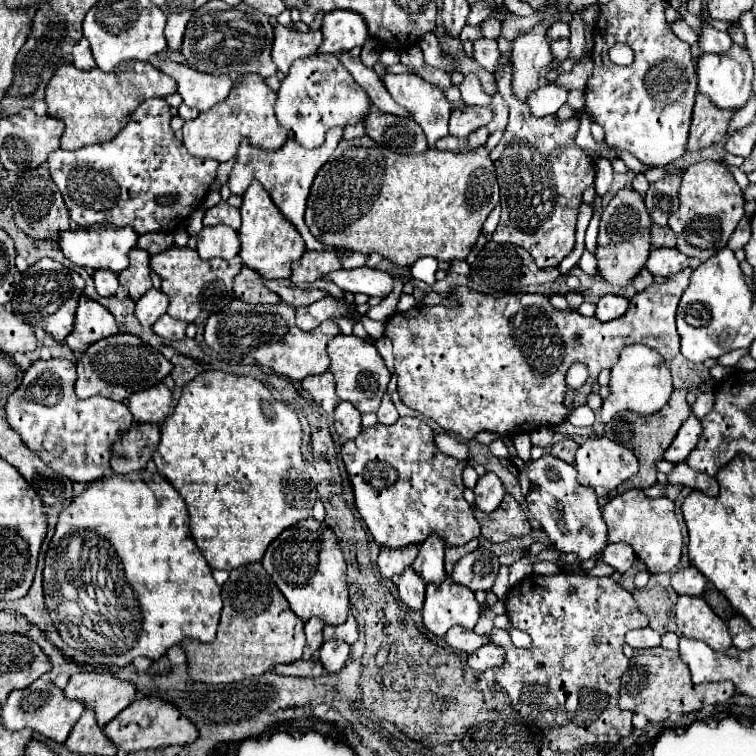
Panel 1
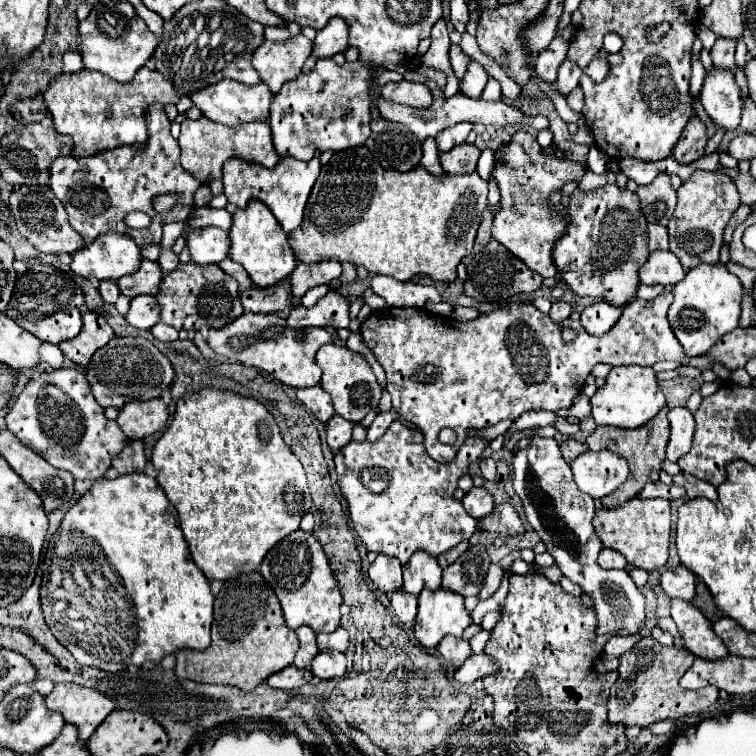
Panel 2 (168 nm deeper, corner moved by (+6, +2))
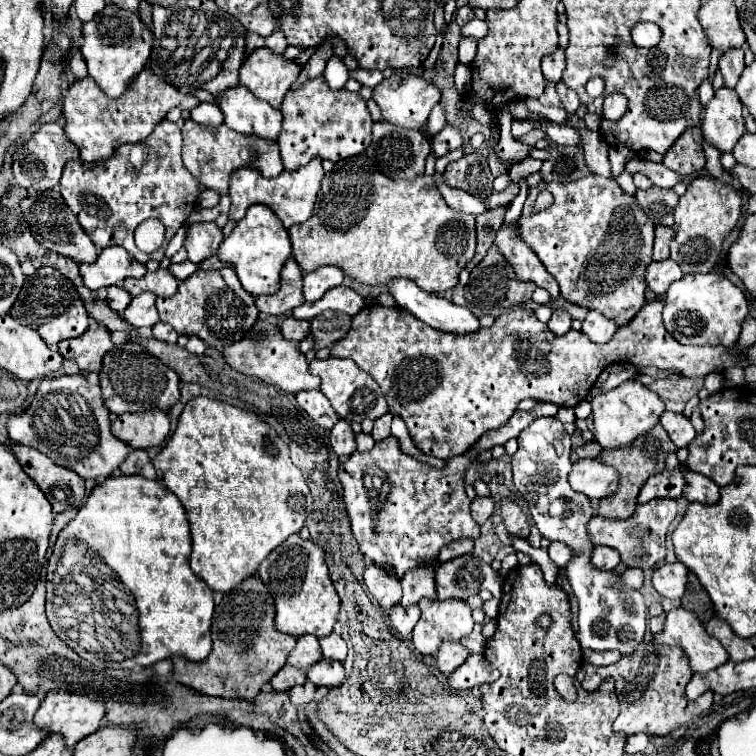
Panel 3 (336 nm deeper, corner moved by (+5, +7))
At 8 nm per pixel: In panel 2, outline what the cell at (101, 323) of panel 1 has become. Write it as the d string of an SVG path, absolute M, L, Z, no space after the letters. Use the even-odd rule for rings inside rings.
M90 310L82 314L82 322L84 324L82 324L80 334L68 342L60 342L58 346L64 352L64 356L70 358L76 366L86 368L92 354L100 346L106 346L106 342L114 336L114 330L110 328L104 316L90 312Z

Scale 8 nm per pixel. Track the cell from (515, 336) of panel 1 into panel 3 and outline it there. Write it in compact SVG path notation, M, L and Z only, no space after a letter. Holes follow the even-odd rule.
M661 301L647 303L629 325L617 329L615 337L607 345L597 345L589 341L585 333L575 329L561 337L553 335L547 325L535 317L533 311L523 307L511 309L509 313L497 317L493 327L483 327L481 333L461 337L455 333L425 327L423 321L417 321L417 317L401 307L387 309L383 305L367 305L351 317L351 329L341 341L333 345L331 357L353 359L365 373L369 373L379 383L391 415L397 415L405 421L415 445L423 453L451 459L455 455L467 453L487 431L505 425L515 413L519 401L523 401L525 397L567 397L567 405L575 407L587 397L607 365L655 365L659 369L677 369L685 377L705 377L719 367L733 367L735 359L741 357L731 355L729 349L723 347L685 347L673 341L673 337L669 337L667 329L663 327L661 309Z

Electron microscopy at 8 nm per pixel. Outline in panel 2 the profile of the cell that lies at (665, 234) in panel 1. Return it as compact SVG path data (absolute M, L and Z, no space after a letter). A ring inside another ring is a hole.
M648 224L648 246L650 250L658 250L658 248L668 248L668 230L666 226L660 224Z

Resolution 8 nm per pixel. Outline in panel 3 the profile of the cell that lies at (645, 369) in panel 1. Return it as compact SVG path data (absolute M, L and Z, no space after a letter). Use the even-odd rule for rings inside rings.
M625 381L617 389L611 389L591 401L593 405L593 423L595 423L595 439L603 449L619 449L631 445L639 435L651 431L657 423L661 413L665 411L663 401L657 393L649 391L641 383Z

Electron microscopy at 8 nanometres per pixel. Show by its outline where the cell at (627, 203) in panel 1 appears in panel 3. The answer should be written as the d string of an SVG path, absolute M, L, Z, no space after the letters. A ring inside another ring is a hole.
M589 175L571 183L545 183L533 185L529 189L529 197L525 201L523 213L517 223L519 237L533 249L539 261L547 267L547 271L555 277L561 287L561 297L573 305L595 309L607 319L615 321L617 327L627 325L641 305L645 305L645 269L653 261L653 221L637 207L635 197L623 193L615 179L605 179L599 175ZM539 191L551 191L555 201L547 211L533 213L533 203Z

